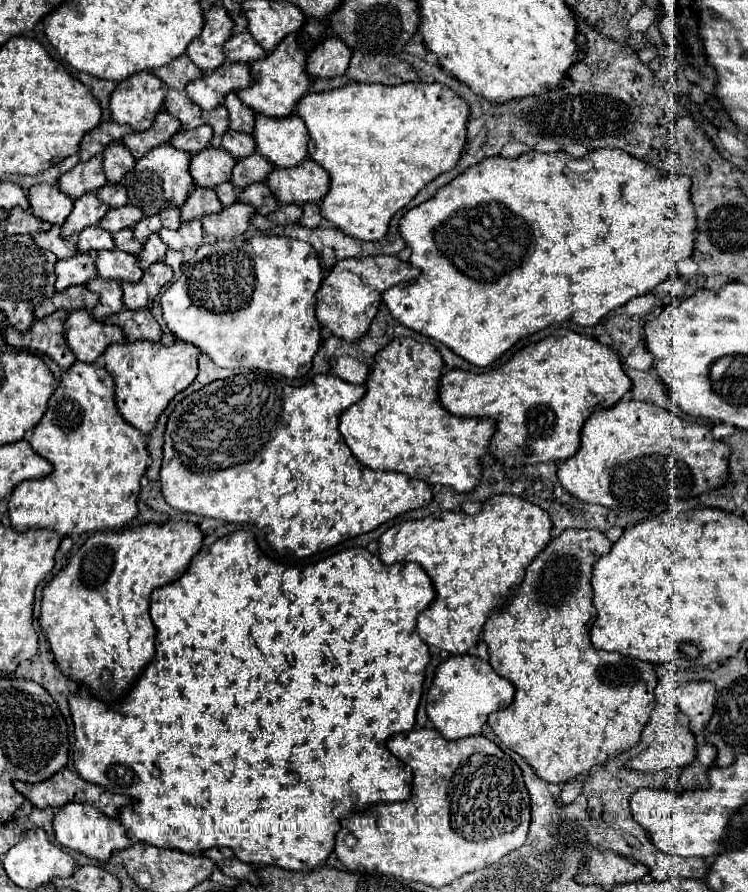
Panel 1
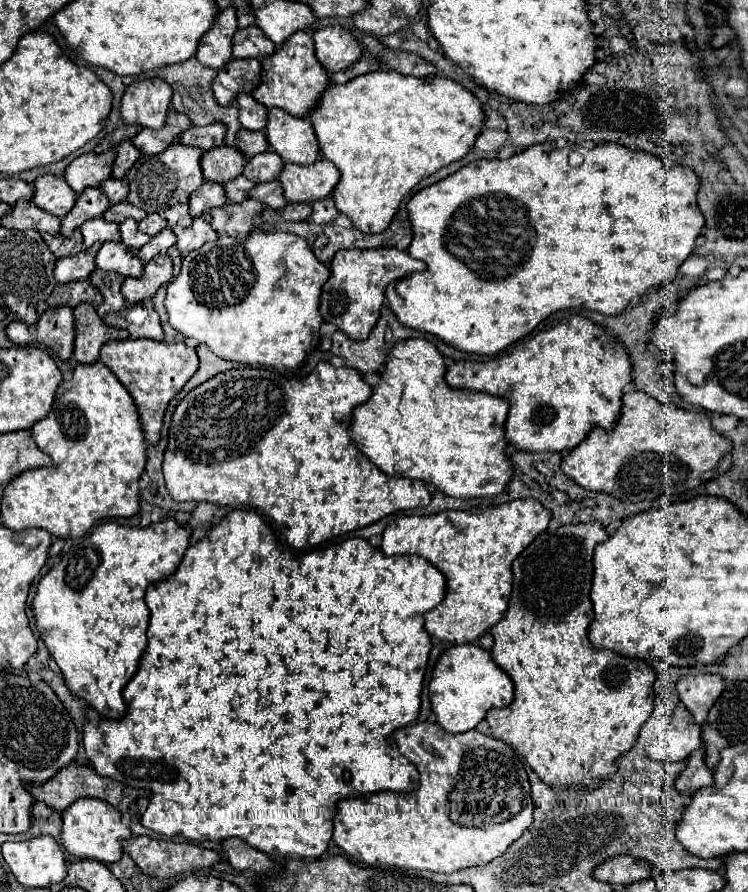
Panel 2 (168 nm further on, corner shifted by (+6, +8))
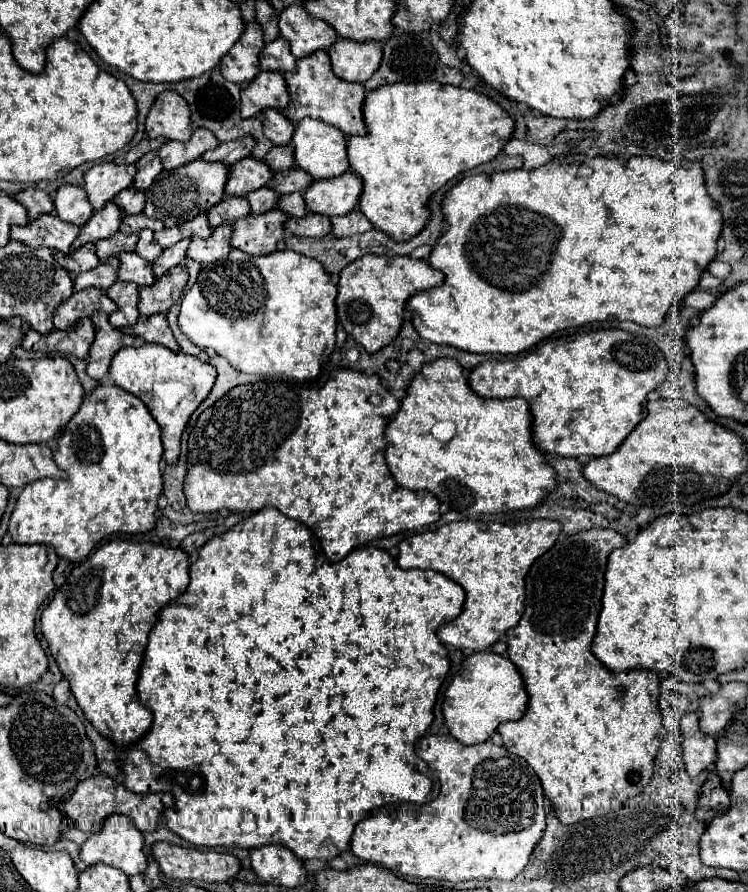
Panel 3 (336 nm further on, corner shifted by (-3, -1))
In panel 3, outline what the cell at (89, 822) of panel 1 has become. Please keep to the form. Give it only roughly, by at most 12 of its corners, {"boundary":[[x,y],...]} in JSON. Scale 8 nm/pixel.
{"boundary":[[111,815],[83,843],[81,861],[143,873],[143,835]]}

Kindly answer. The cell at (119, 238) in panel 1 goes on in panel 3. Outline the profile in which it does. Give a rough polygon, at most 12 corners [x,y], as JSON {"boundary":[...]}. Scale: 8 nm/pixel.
{"boundary":[[139,231],[137,255],[155,261],[163,247],[153,239],[153,231]]}

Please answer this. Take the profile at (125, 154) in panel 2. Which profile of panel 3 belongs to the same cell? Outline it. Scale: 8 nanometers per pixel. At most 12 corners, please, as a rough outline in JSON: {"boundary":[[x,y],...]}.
{"boundary":[[157,151],[137,161],[133,187],[143,191],[161,173]]}

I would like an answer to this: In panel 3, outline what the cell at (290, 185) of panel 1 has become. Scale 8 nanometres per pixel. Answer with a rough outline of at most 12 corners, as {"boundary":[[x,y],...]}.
{"boundary":[[347,171],[315,179],[303,193],[311,213],[351,213],[361,181]]}

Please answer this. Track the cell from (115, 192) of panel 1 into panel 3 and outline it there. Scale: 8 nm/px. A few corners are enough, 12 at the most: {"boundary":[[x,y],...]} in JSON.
{"boundary":[[123,189],[113,199],[125,213],[141,213],[145,193]]}

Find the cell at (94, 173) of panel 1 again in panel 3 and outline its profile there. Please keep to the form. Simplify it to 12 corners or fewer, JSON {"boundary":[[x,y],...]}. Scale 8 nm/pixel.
{"boundary":[[93,165],[83,187],[93,209],[131,187],[135,165]]}

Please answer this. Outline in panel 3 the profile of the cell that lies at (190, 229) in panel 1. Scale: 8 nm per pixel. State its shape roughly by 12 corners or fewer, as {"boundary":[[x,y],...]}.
{"boundary":[[231,225],[215,227],[209,239],[193,237],[187,257],[211,265],[231,251]]}

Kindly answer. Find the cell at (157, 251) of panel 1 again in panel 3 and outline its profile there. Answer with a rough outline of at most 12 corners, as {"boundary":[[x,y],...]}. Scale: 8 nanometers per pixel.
{"boundary":[[189,239],[163,249],[153,261],[155,277],[183,263]]}

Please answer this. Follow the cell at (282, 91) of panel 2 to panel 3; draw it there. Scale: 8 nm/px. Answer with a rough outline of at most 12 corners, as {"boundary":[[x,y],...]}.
{"boundary":[[327,51],[283,75],[281,113],[363,135],[365,89],[331,71]]}

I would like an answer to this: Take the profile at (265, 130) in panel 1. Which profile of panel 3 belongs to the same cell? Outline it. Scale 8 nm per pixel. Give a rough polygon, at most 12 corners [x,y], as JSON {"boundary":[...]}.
{"boundary":[[319,119],[297,121],[295,165],[313,179],[349,167],[345,135]]}

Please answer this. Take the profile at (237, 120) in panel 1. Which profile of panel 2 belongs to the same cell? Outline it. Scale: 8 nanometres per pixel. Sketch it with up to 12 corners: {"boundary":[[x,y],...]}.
{"boundary":[[250,94],[238,96],[246,130],[264,130],[268,108]]}

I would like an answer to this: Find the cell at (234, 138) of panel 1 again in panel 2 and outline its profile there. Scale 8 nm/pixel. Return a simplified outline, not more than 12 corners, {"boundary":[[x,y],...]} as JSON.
{"boundary":[[242,130],[236,146],[248,156],[268,150],[264,132]]}

